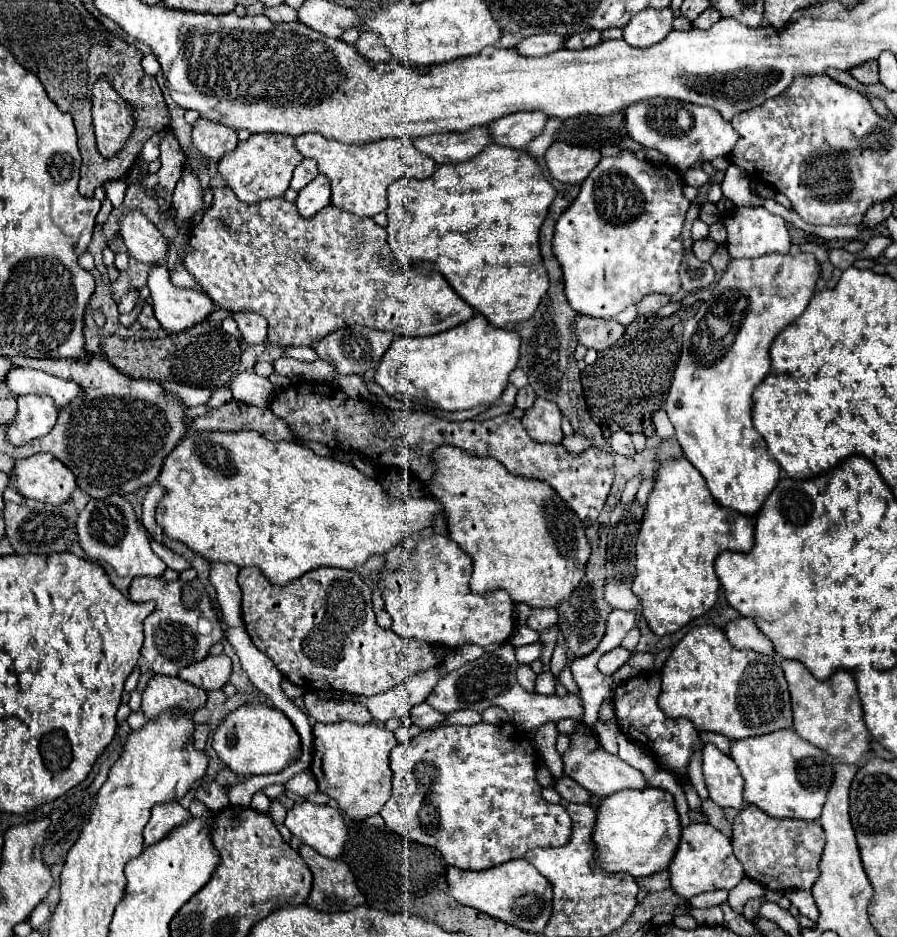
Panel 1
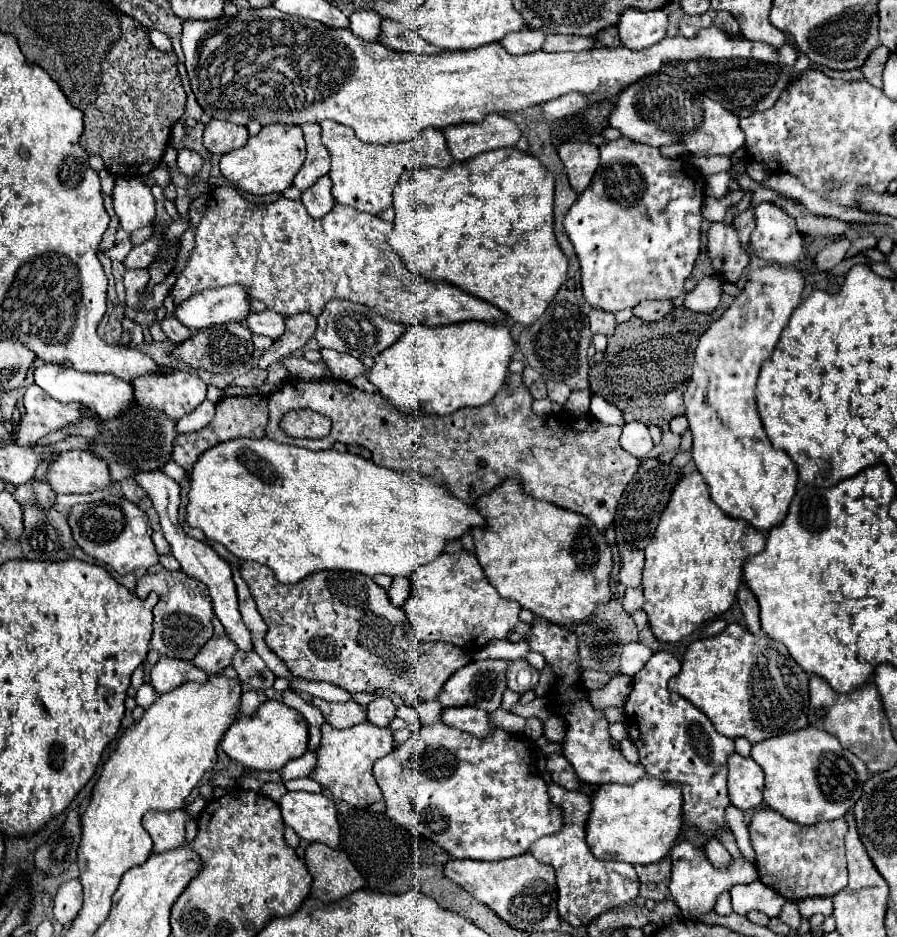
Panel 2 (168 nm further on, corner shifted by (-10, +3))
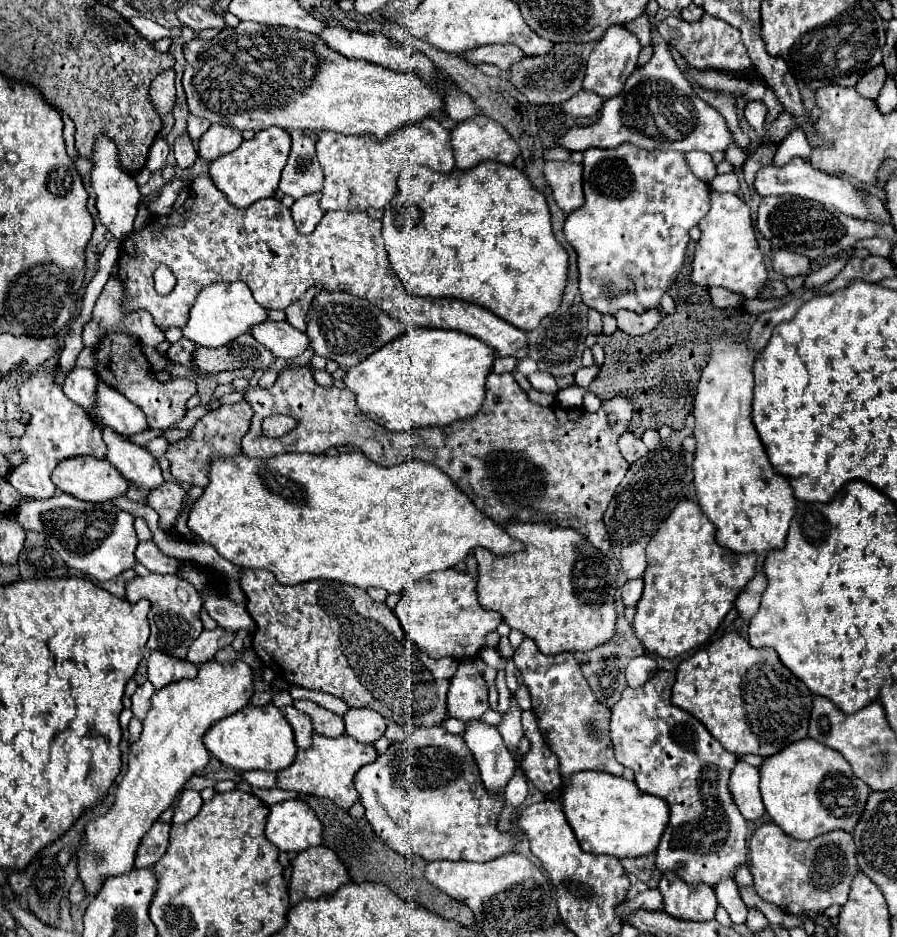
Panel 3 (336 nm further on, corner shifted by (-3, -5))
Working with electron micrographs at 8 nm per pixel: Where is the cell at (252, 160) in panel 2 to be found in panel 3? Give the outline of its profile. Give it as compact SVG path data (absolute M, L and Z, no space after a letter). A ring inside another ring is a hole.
M271 126L267 130L257 132L255 138L245 140L233 154L225 154L213 160L209 168L209 176L233 206L237 208L251 206L261 198L275 196L279 188L281 172L285 168L285 160L289 158L289 148L291 148L291 136L285 130Z

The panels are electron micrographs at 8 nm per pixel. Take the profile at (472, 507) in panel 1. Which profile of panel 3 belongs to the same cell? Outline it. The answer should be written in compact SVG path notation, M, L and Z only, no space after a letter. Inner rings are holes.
M509 520L503 528L523 544L521 552L497 556L485 548L475 548L479 564L477 594L479 604L497 610L503 620L521 634L533 638L543 654L587 652L607 642L615 634L615 576L617 566L601 554L575 528Z

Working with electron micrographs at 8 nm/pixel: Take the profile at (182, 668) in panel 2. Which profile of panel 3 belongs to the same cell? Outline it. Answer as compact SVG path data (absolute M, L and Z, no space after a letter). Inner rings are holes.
M151 652L147 662L147 680L159 690L161 686L167 686L171 682L179 682L185 678L195 678L199 672L197 666L193 666L187 660L177 660L173 656Z

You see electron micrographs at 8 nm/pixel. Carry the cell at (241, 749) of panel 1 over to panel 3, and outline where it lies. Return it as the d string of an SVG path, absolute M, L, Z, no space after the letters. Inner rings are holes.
M267 704L263 708L253 708L247 706L217 724L209 728L209 732L203 738L207 750L225 766L235 768L239 772L249 772L249 770L267 770L267 772L279 772L281 768L293 764L297 746L295 746L295 736L293 728L283 716L279 708L273 704Z

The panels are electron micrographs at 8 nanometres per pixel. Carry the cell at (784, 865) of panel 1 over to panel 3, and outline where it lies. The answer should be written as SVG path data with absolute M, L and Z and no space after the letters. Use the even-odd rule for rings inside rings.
M765 822L755 828L749 840L749 870L755 890L765 902L773 902L787 914L799 914L821 912L833 904L843 906L859 868L853 838L845 830L833 830L809 842L799 842L787 836L777 824Z

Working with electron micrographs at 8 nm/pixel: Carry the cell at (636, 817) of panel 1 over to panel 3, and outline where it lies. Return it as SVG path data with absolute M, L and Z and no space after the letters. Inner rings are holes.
M581 772L581 774L575 774L569 782L565 782L563 812L579 840L579 846L585 852L607 854L619 860L621 858L641 858L641 856L653 854L657 850L657 844L661 842L661 832L665 830L665 824L669 820L669 804L665 804L663 800L655 796L641 792L635 782L629 782L621 776L613 776L607 772Z

